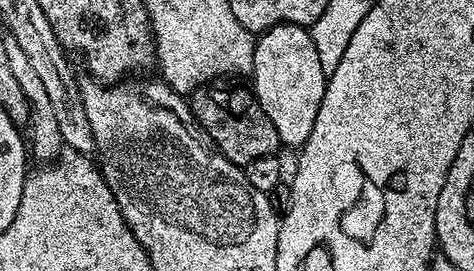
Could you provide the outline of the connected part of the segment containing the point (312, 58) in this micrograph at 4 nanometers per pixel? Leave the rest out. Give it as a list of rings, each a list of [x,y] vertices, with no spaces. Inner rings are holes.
[[[280,23],[256,40],[251,90],[263,113],[271,117],[271,125],[275,125],[286,148],[299,149],[311,137],[311,125],[315,125],[315,113],[319,113],[323,101],[326,78],[327,72],[319,65],[315,41],[306,28]]]

